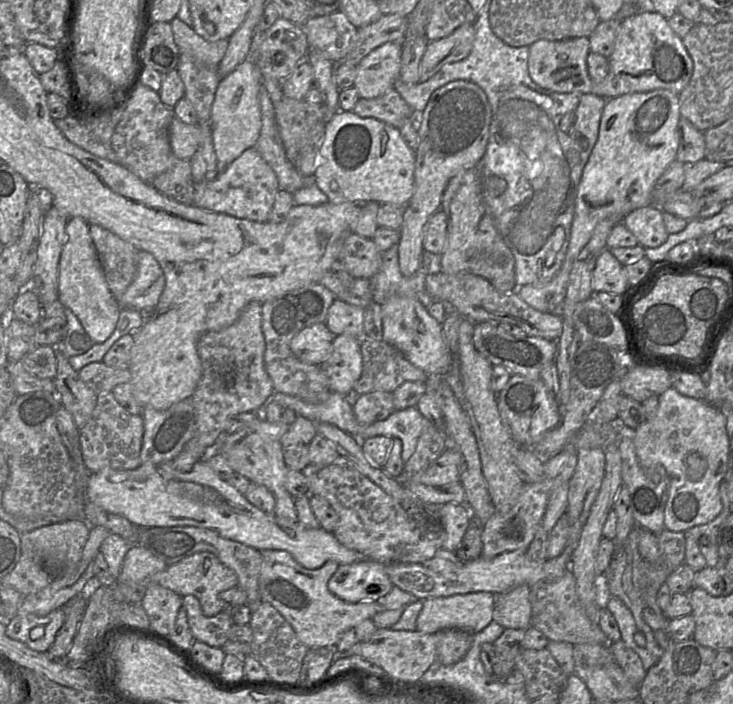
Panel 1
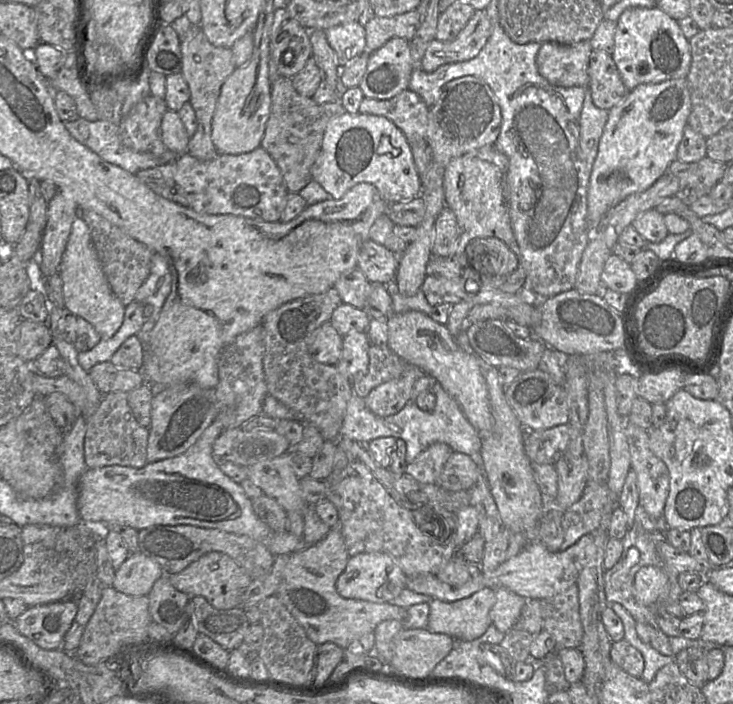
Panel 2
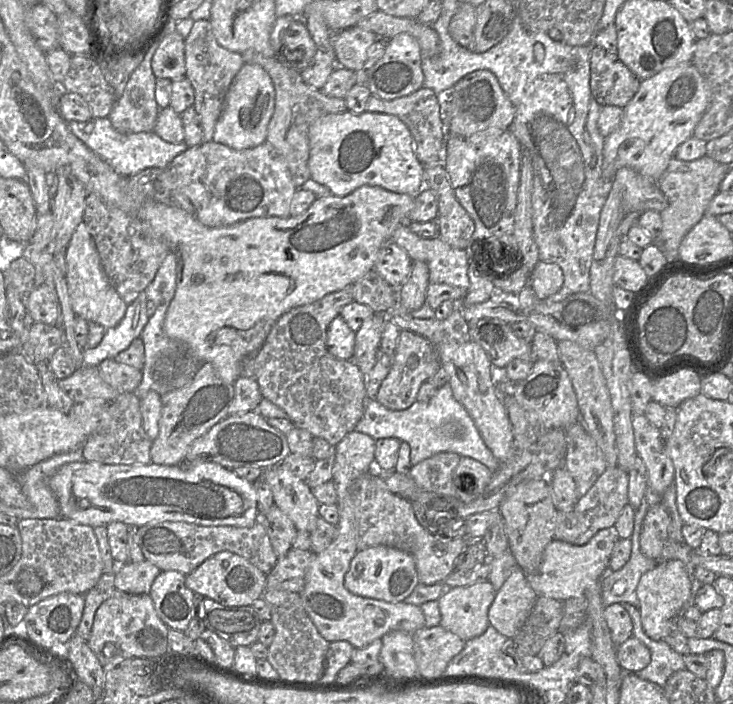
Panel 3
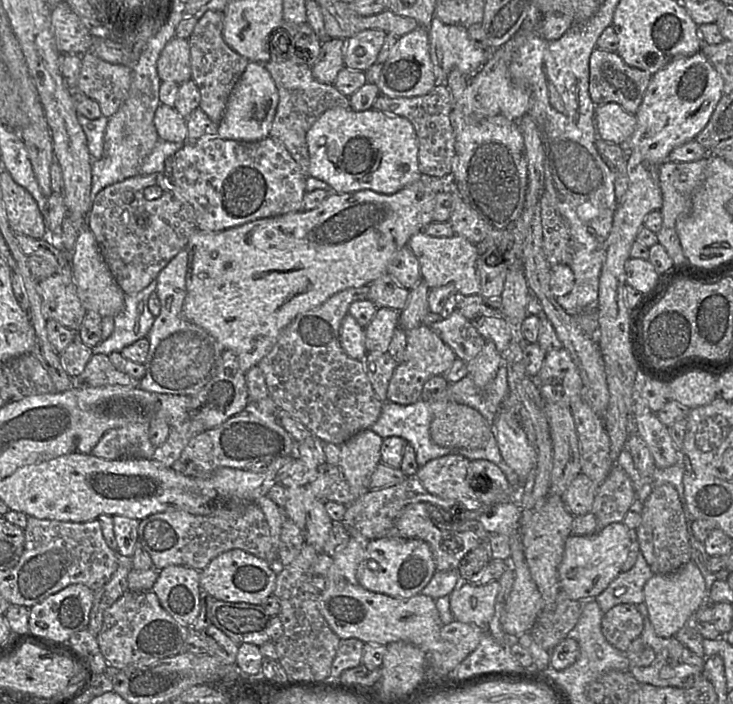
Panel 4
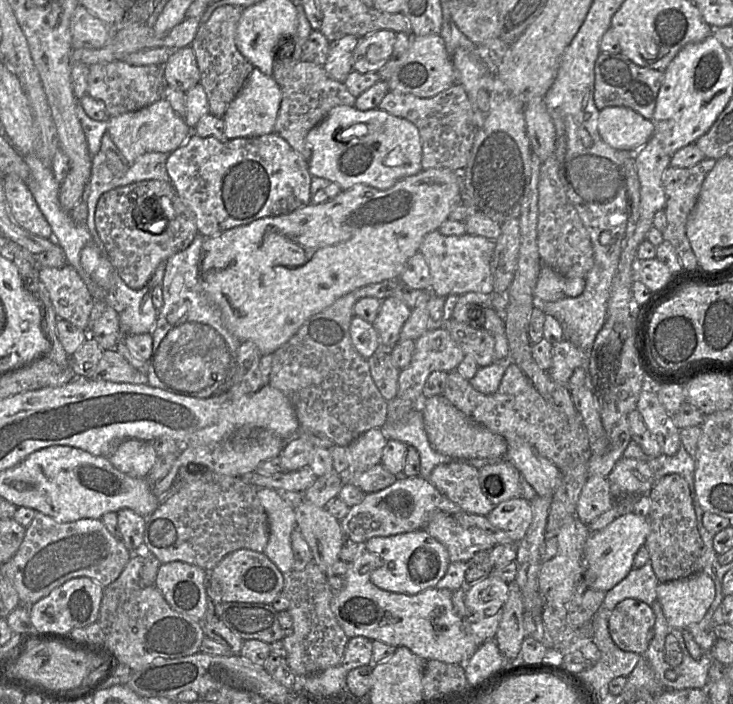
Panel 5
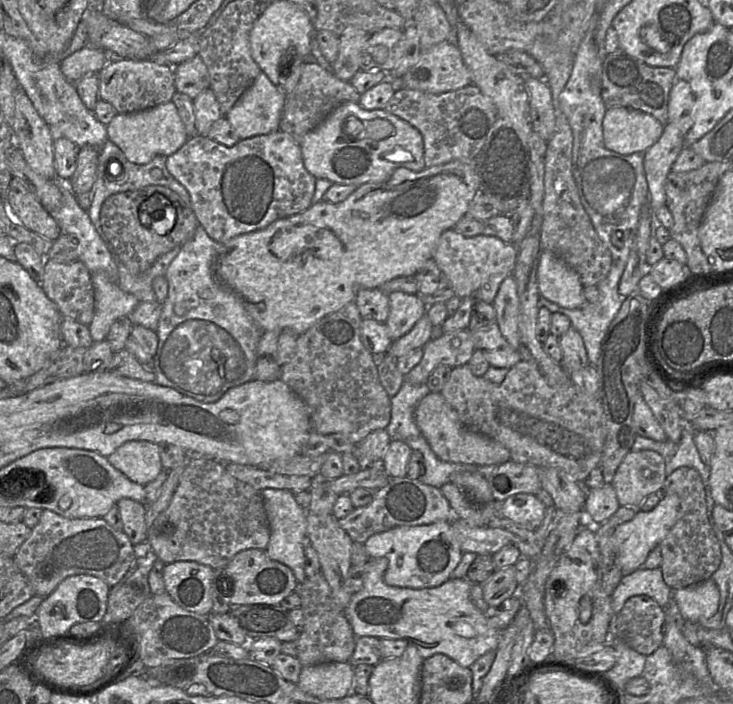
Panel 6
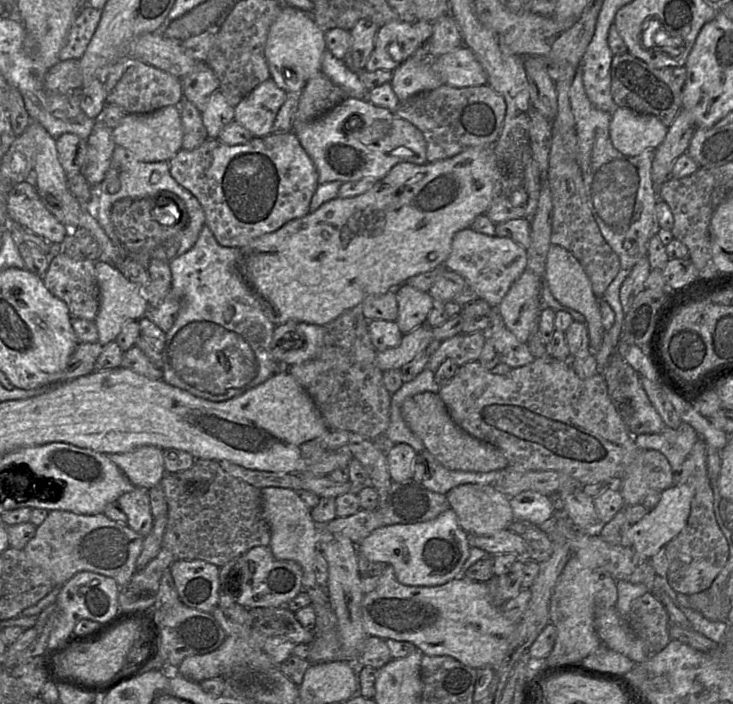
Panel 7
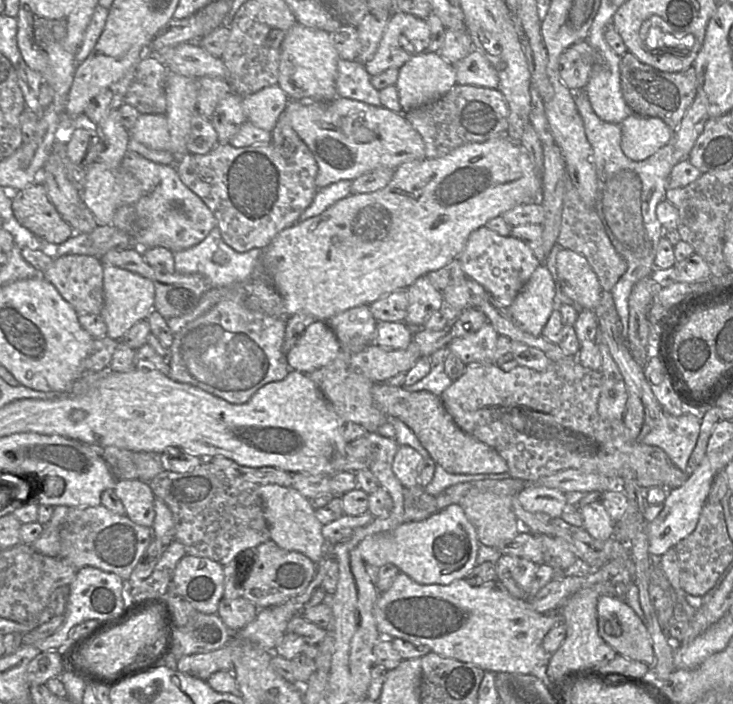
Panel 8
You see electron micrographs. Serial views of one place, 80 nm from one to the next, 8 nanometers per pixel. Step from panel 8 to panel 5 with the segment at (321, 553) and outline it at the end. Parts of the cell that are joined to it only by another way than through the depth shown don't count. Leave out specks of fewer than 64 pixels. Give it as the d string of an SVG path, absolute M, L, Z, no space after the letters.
M259 488L258 497L269 525L269 540L264 553L283 574L291 572L294 555L290 536L297 526L295 509L274 489Z

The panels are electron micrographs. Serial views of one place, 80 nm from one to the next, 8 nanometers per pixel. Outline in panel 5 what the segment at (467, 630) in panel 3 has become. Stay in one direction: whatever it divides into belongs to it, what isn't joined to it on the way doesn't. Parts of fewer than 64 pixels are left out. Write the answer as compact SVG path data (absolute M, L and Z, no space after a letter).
M490 574L468 586L464 603L473 614L493 616L505 604L508 594L509 584Z

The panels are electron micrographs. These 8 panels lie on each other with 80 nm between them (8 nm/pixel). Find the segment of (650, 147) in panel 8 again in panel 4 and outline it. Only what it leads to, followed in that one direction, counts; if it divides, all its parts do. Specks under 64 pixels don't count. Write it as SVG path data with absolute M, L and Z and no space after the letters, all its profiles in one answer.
M605 103L596 107L597 135L608 143L624 145L636 127L636 117L619 104Z

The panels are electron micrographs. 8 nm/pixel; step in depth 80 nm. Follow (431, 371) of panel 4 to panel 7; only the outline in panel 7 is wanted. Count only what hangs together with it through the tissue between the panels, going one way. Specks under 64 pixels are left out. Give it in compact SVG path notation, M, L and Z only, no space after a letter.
M484 331L472 334L459 333L440 342L438 348L429 356L426 368L435 372L441 363L451 360L458 366L479 359L487 342Z

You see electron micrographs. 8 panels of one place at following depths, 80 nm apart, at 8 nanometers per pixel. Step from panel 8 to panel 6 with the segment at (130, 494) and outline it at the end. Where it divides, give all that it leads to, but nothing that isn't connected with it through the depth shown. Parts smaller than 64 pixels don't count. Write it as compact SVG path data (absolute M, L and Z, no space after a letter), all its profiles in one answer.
M122 498L117 503L122 519L122 531L136 547L147 540L145 521L147 503Z

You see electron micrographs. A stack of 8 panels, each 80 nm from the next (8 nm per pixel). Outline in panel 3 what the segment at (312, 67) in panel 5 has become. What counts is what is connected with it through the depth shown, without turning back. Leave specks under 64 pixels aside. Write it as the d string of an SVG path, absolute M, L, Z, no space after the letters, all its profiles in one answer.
M248 49L241 53L244 63L260 65L269 74L275 89L275 106L269 121L266 141L270 143L285 160L291 179L297 189L309 179L309 129L312 123L326 114L342 113L347 110L344 98L331 97L305 83L300 71L282 64L275 56L264 56Z

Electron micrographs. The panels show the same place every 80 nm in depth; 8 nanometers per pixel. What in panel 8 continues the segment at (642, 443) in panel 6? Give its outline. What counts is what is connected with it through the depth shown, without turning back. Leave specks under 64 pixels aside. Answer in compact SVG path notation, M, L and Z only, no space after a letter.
M662 410L656 426L645 435L642 443L661 448L669 456L671 461L684 471L696 445L700 433L701 421L702 412L700 412L700 414L683 413L679 416L673 416Z

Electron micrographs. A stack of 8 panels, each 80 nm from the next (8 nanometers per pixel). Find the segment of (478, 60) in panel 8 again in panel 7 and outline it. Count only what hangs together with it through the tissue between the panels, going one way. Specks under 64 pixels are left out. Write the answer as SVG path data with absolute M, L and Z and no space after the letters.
M461 46L447 54L431 57L431 66L444 84L457 88L487 84L487 76L473 52Z

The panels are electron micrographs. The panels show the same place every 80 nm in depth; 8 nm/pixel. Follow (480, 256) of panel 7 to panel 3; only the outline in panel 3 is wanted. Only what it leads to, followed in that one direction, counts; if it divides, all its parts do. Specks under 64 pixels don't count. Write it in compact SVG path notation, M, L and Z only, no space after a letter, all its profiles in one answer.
M408 227L397 228L391 242L404 249L413 262L427 264L429 283L448 284L468 291L469 262L465 249L453 248L439 237L419 237Z

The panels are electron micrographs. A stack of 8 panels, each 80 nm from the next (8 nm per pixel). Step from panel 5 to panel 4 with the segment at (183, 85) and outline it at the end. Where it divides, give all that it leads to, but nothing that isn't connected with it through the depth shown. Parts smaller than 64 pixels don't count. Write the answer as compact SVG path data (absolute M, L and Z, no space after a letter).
M174 36L168 41L157 60L157 72L162 81L181 84L191 80L188 39Z

